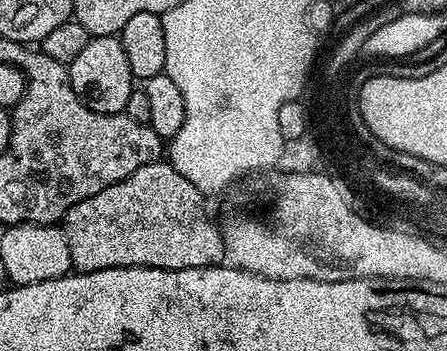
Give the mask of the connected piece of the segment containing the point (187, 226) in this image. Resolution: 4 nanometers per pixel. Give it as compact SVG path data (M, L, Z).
M163 159L155 160L153 164L142 166L138 170L134 170L134 174L130 174L122 182L114 182L110 186L106 186L106 190L94 194L94 198L86 198L82 202L78 202L78 206L74 206L65 214L62 227L66 234L66 242L70 246L70 258L72 259L72 267L76 272L97 272L98 270L110 270L111 268L161 268L162 270L194 270L195 268L214 268L225 263L224 255L224 238L219 227L212 225L212 220L208 217L208 208L204 205L206 196L199 192L198 187L194 186L189 179L184 178L182 174L174 168L170 162Z

